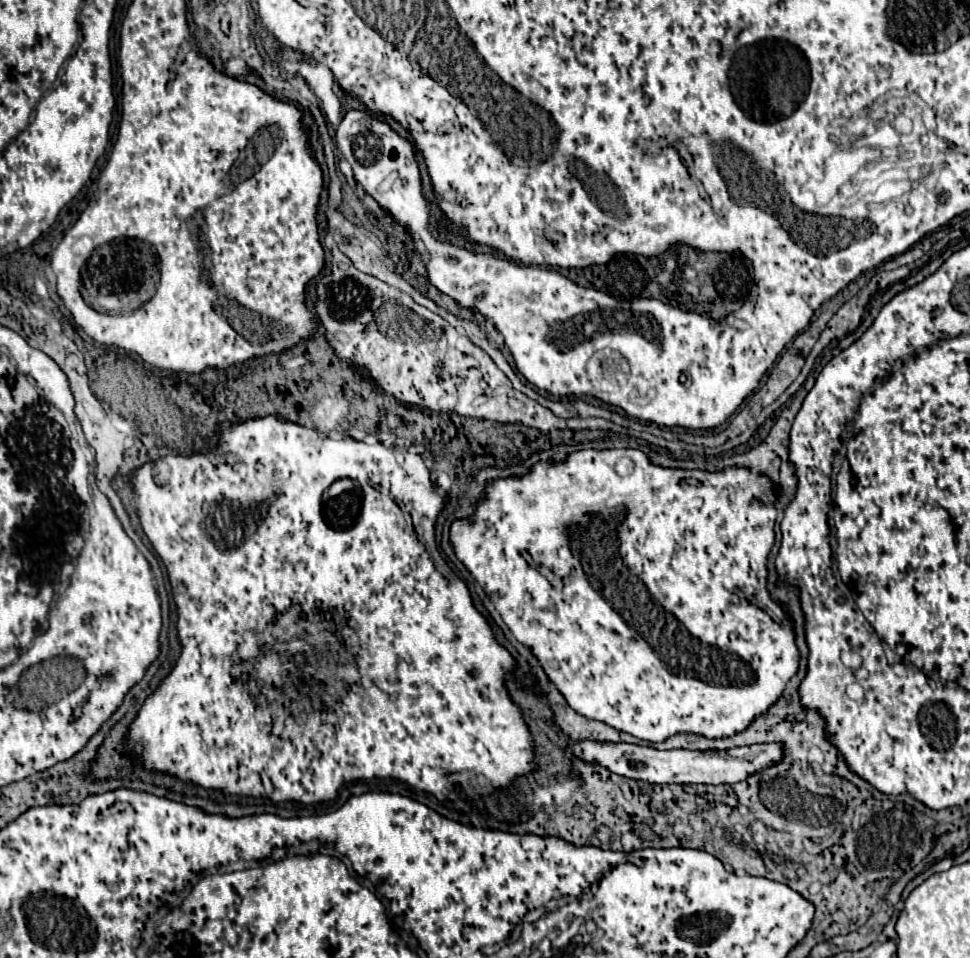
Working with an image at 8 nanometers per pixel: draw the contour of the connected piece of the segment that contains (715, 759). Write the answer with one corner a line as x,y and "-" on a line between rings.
582,741
572,745
572,755
584,757
586,761
596,761
610,769
612,773
648,781
648,783
736,783
762,771
764,767
776,763
782,757
782,747
776,743
772,745
750,745
750,747
734,747
726,751
688,751
688,749
674,749
674,751
658,751
654,747
640,747
630,743
596,743
596,741

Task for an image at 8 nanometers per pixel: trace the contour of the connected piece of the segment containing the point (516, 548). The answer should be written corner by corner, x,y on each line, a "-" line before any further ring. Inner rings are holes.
586,449
572,453
564,463
536,463
528,477
504,479
488,485
486,499
480,503
474,515
474,523
470,523
468,519
454,521
450,527
450,541
454,545
456,557
484,587
504,623
510,627
512,635
520,643
532,647
546,675
556,683
574,711
588,719
604,721
610,727
616,727
650,743
664,741
666,737
676,733
730,737
744,731
752,723
754,715
766,711
766,707
770,707
770,703
774,703
784,691
788,679
798,671
798,647
794,643
790,621
776,621
768,615
768,611
776,611
778,617
784,617
782,609
770,599
766,591
766,559
774,543
776,523
774,497
776,493
772,491
772,483
762,475
750,473
748,469
732,467
724,473
664,469
652,465
648,457
636,449
-
624,457
632,461
630,473
616,471
616,463
-
600,521
604,521
606,525
610,521
616,521
616,529
610,529
606,525
600,527

